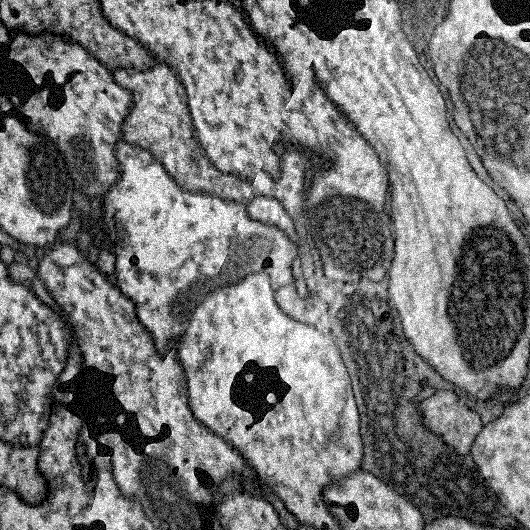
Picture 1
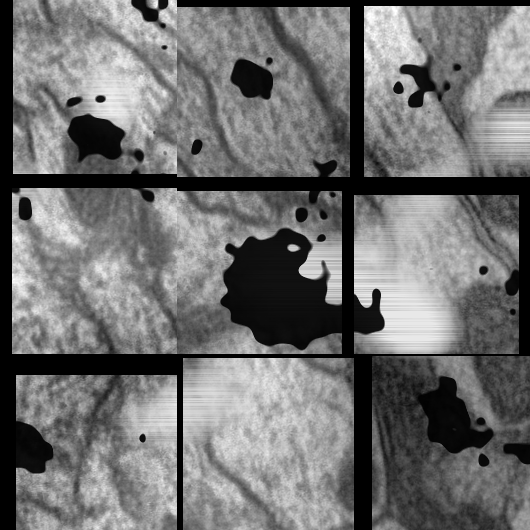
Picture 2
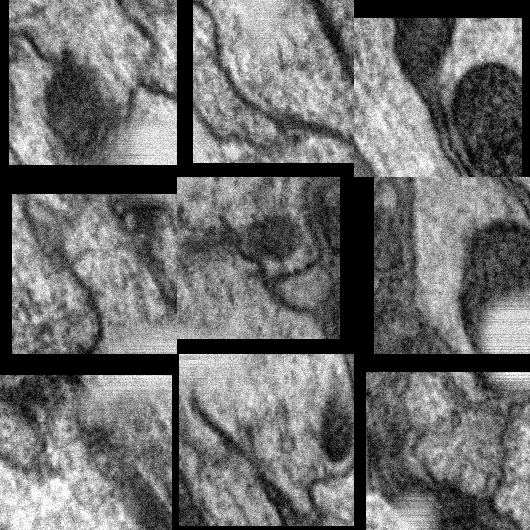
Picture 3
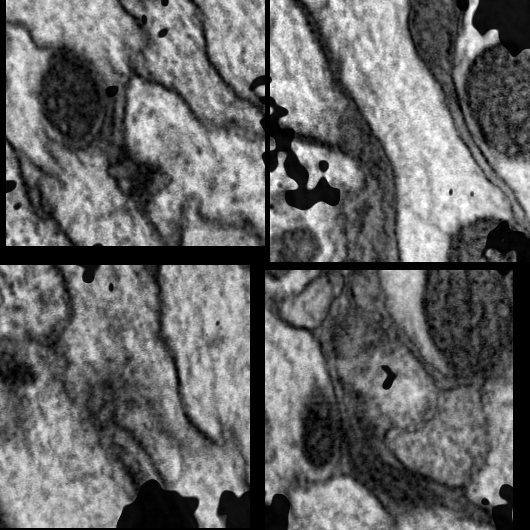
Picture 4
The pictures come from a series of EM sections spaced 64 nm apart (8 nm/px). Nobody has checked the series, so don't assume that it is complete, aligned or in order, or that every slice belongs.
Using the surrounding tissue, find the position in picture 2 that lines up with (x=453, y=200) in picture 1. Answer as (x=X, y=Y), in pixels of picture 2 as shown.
(x=457, y=267)

